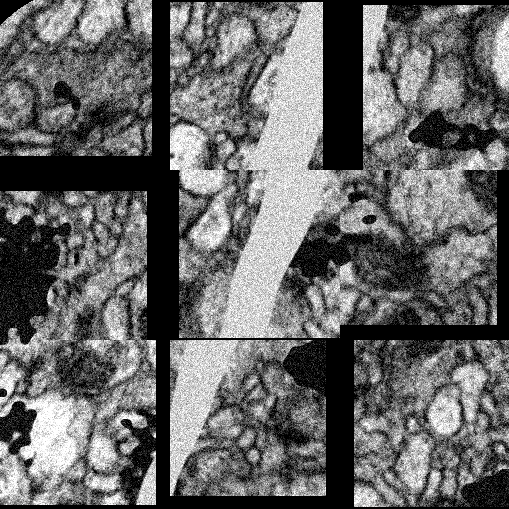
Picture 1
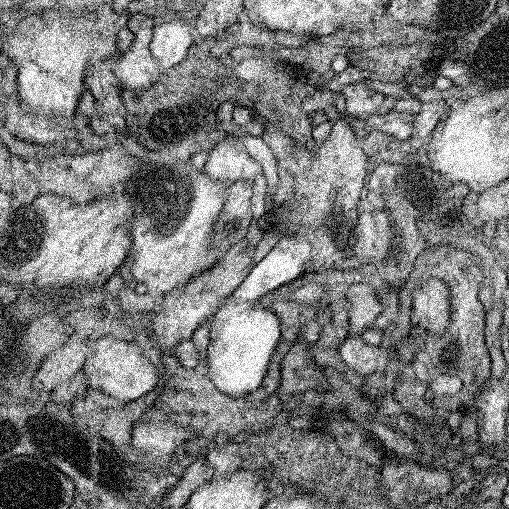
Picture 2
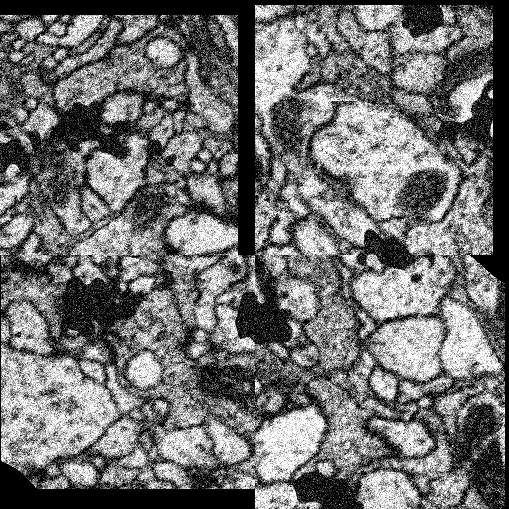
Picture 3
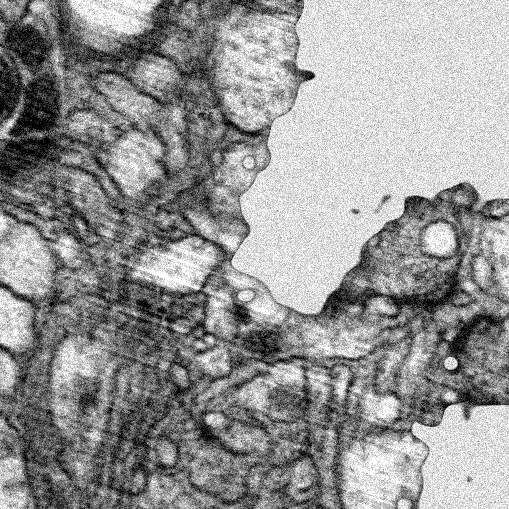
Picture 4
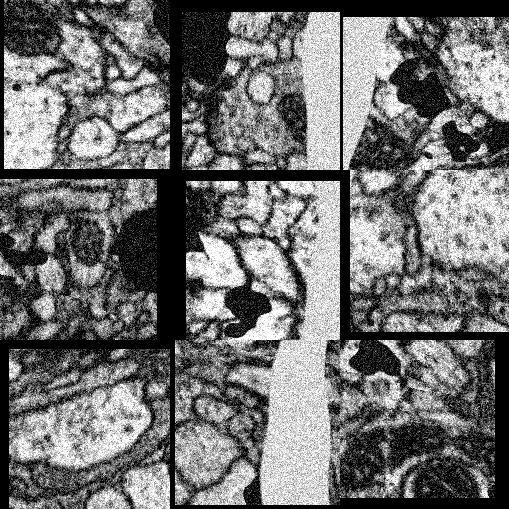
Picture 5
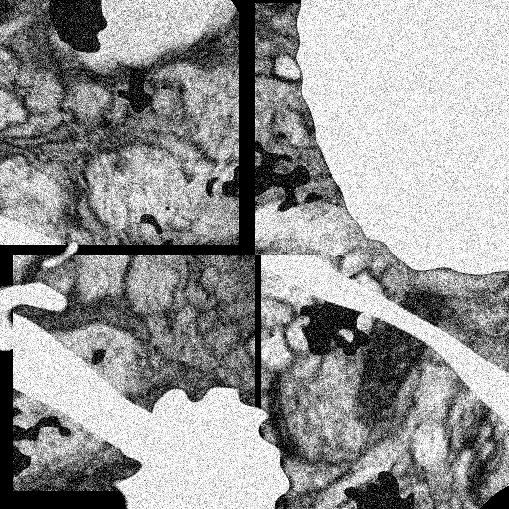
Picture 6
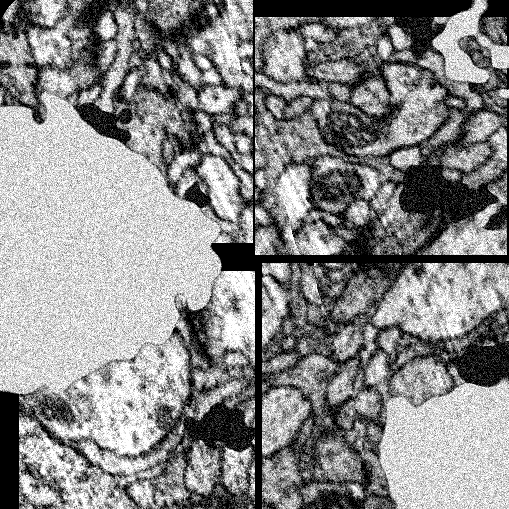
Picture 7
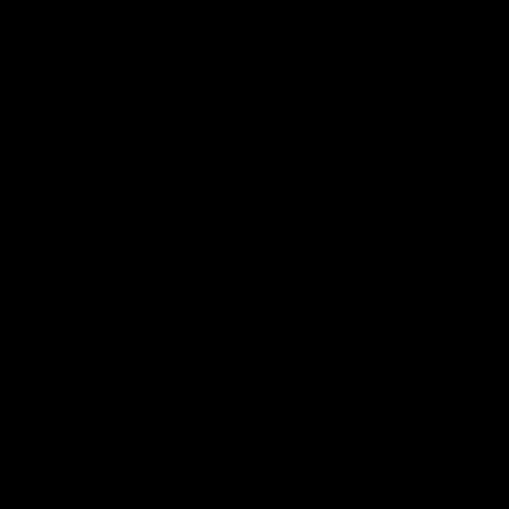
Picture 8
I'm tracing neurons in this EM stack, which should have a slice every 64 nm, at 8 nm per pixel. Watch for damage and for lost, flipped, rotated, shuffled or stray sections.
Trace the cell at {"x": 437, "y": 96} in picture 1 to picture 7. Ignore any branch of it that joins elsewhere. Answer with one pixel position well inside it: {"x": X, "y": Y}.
{"x": 204, "y": 465}

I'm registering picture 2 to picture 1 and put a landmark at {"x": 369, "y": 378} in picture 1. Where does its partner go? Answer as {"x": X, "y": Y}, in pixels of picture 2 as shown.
{"x": 232, "y": 109}

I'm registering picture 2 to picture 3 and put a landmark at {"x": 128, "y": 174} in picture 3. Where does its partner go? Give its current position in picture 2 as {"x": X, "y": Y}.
{"x": 379, "y": 244}

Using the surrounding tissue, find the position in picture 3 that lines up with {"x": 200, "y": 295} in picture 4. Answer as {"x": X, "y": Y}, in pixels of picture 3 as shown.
{"x": 233, "y": 196}

